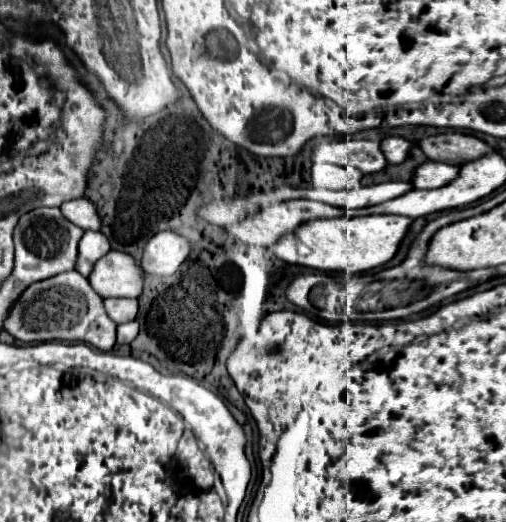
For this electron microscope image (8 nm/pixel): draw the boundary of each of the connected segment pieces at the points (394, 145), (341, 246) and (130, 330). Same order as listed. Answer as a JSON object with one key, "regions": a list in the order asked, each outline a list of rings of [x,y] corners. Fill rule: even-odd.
{"regions":[[[[389,136],[385,140],[381,140],[381,150],[385,152],[385,158],[389,160],[389,164],[403,164],[409,156],[411,150],[411,142],[399,136]]],[[[391,214],[337,218],[337,220],[311,220],[309,224],[301,224],[301,228],[293,232],[293,236],[279,240],[271,248],[271,252],[289,264],[301,264],[321,272],[345,272],[353,276],[353,274],[361,274],[387,264],[397,254],[411,224],[413,224],[411,218],[391,216]],[[299,242],[311,248],[309,256],[301,256],[297,252]]],[[[135,320],[119,324],[117,326],[117,344],[129,344],[137,338],[137,334],[139,334],[139,324]]]]}

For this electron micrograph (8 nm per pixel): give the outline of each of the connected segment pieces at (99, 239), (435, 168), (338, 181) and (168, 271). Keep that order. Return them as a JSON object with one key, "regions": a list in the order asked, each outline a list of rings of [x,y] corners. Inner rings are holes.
{"regions":[[[[87,230],[79,242],[79,260],[77,260],[77,272],[81,272],[85,278],[91,274],[95,262],[103,258],[111,250],[109,240],[101,232]]],[[[425,162],[423,166],[417,168],[413,176],[413,186],[425,190],[441,188],[445,184],[451,184],[459,176],[459,170],[461,170],[459,166],[445,164],[445,162]]],[[[313,164],[313,186],[327,190],[351,190],[361,184],[363,172],[353,166]]],[[[175,230],[157,232],[145,246],[141,268],[147,274],[171,276],[187,260],[189,252],[191,252],[189,240],[177,234]]]]}

